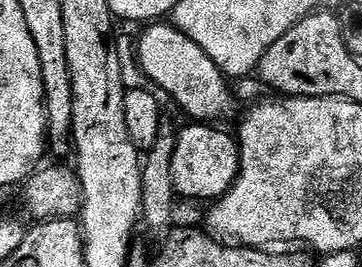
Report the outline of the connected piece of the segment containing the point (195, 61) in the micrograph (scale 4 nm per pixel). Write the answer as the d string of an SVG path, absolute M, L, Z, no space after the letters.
M152 23L145 29L148 30L141 37L138 37L135 42L135 51L136 58L140 62L141 71L148 76L149 82L161 94L169 93L176 100L177 107L193 122L216 123L219 122L216 121L219 117L230 116L232 113L232 93L228 90L230 81L229 78L225 77L222 70L212 62L210 55L206 55L202 51L202 47L198 47L198 43L194 43L194 39L187 37L171 23Z

